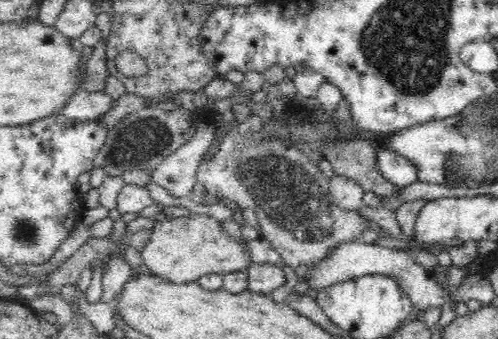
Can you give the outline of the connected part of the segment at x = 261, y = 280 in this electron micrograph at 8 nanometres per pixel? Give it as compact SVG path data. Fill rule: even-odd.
M256 263L248 268L248 288L250 291L270 295L272 290L282 291L288 282L282 266L271 263Z

